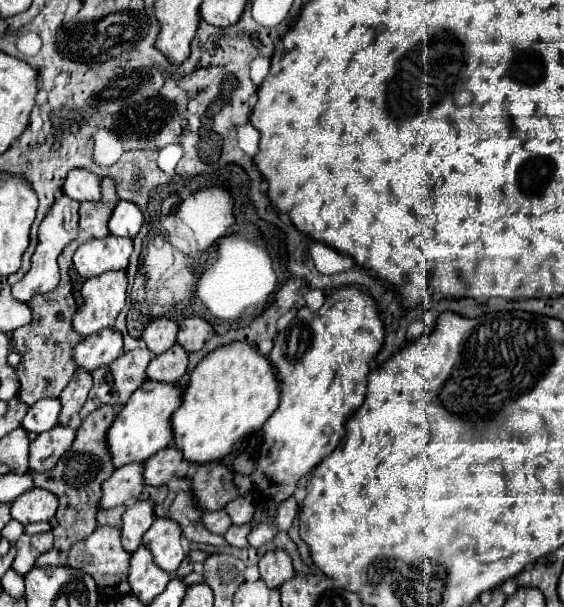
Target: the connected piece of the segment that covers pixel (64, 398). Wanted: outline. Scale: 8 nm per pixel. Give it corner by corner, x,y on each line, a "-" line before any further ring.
78,370
74,374
74,378
70,380
70,384
58,396
58,400
62,404
62,410
58,416
60,426
68,426
70,418
80,412
80,408
84,406
84,402
88,398
88,392
90,392
90,372

